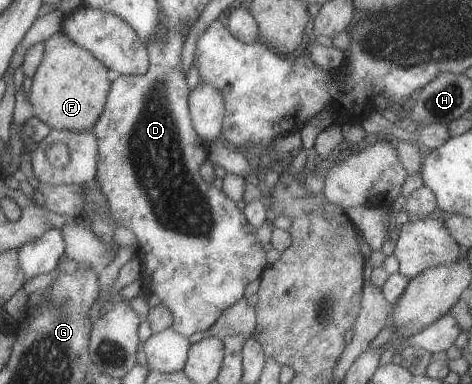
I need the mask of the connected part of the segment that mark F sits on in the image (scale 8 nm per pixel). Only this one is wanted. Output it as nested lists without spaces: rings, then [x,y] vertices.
[[[58,31],[45,40],[43,59],[33,76],[29,101],[33,114],[51,129],[92,131],[105,109],[111,84],[106,66]]]

